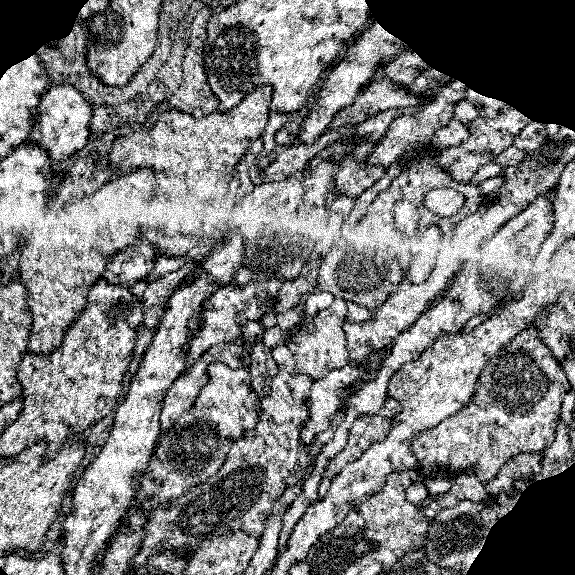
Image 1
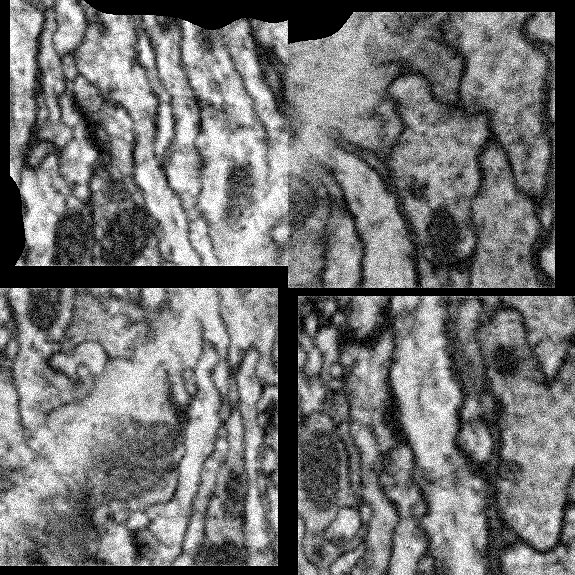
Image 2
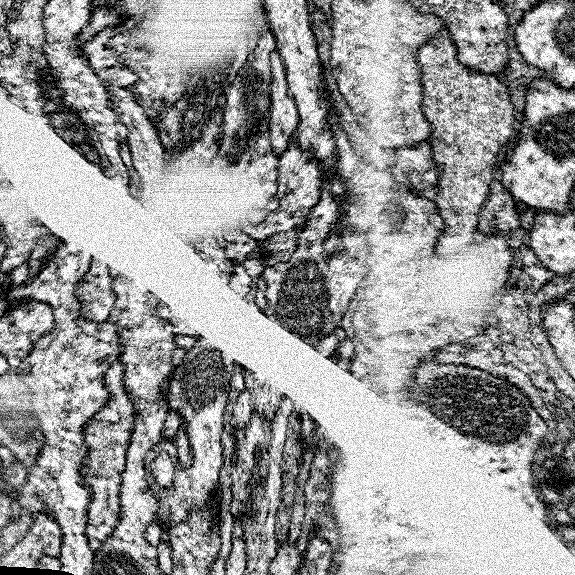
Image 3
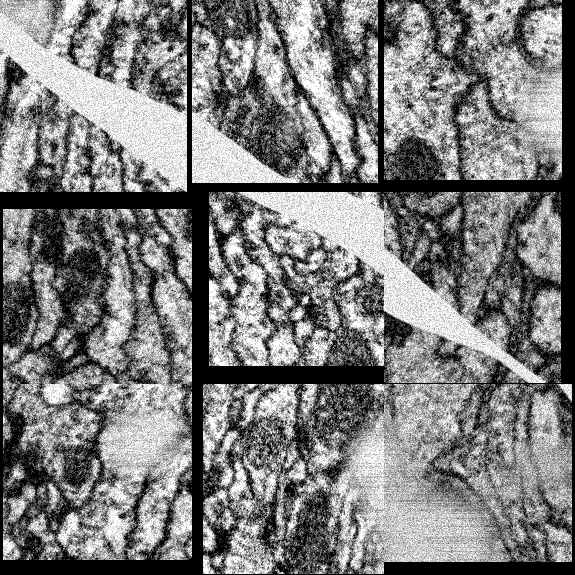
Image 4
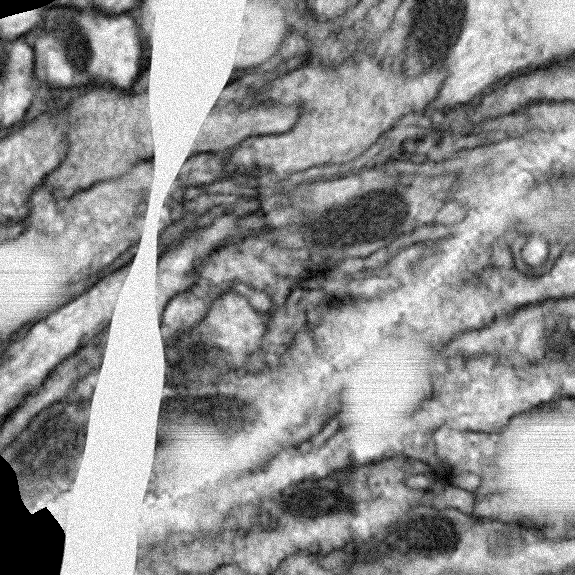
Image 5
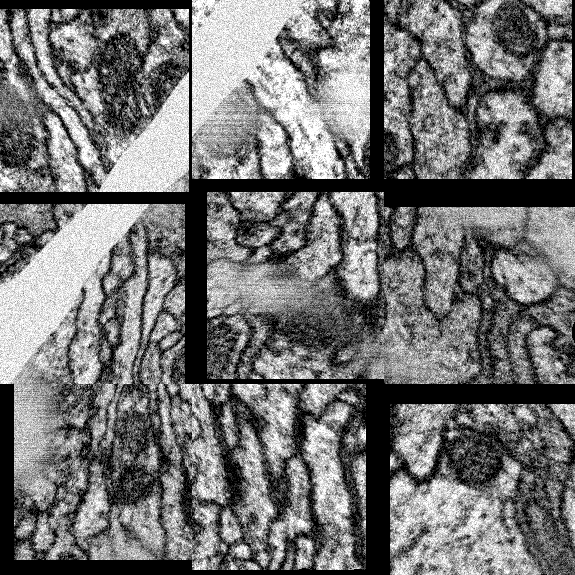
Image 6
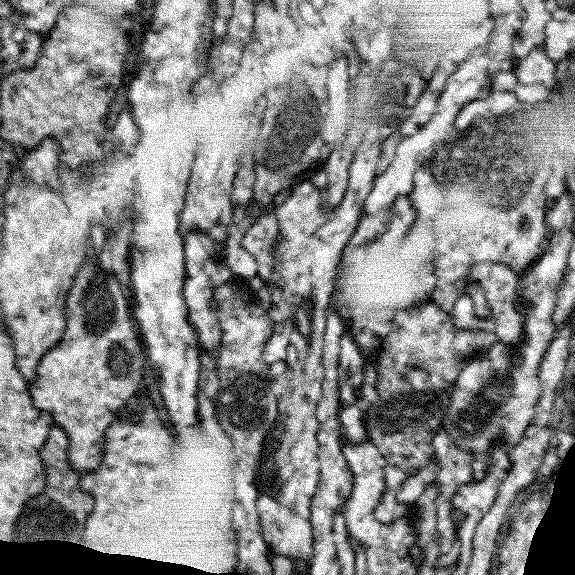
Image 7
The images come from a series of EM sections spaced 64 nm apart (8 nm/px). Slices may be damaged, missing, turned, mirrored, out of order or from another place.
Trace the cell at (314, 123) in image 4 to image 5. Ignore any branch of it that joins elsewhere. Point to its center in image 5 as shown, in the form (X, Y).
(186, 309)

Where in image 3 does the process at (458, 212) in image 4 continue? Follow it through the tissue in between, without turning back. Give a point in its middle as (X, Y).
(415, 168)

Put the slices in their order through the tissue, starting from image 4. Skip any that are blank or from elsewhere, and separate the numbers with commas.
4, 3, 5, 1, 6, 2, 7

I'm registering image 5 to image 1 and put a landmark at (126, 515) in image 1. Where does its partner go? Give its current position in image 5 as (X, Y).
(64, 364)

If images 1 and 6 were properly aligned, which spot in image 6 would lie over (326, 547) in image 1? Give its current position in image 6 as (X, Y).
(26, 127)

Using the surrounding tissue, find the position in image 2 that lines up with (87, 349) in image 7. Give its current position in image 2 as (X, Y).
(448, 202)

